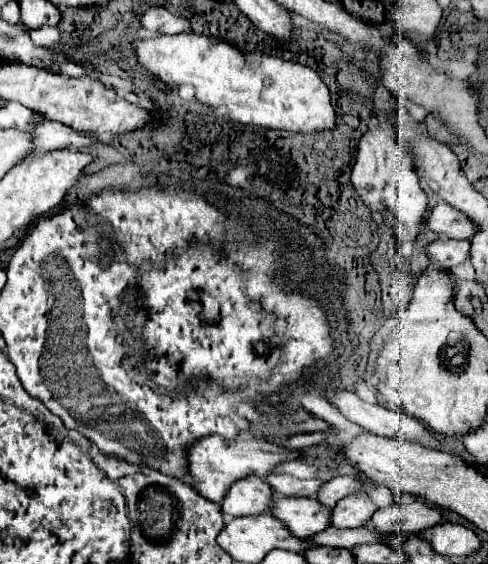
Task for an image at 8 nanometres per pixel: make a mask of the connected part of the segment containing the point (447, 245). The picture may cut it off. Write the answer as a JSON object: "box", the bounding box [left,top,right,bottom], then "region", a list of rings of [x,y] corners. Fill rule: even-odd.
{"box":[427,239,471,269],"region":[[[439,239],[427,247],[427,253],[441,267],[451,269],[459,263],[469,261],[469,247],[471,247],[471,241],[455,241],[455,239],[441,241]]]}

